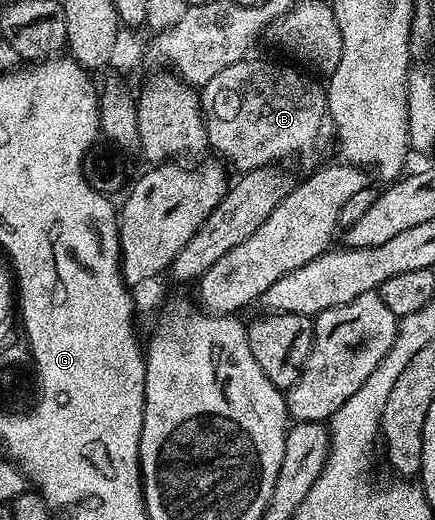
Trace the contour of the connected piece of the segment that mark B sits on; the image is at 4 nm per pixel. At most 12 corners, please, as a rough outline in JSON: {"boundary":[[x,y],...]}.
{"boundary":[[244,57],[201,88],[207,145],[236,172],[315,143],[322,82]]}

